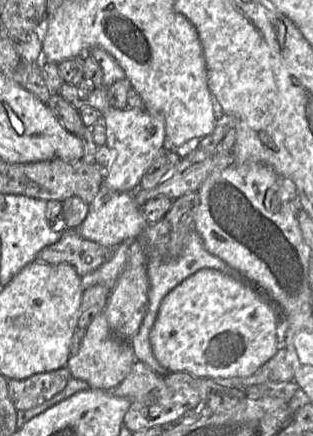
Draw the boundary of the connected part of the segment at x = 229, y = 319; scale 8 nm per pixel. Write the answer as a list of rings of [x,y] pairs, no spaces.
[[[201,269],[182,281],[164,297],[160,304],[157,318],[150,330],[149,340],[156,360],[170,372],[186,372],[197,378],[209,379],[247,377],[256,372],[283,346],[283,325],[281,324],[281,318],[279,310],[250,282],[242,278],[229,276],[218,270]]]

